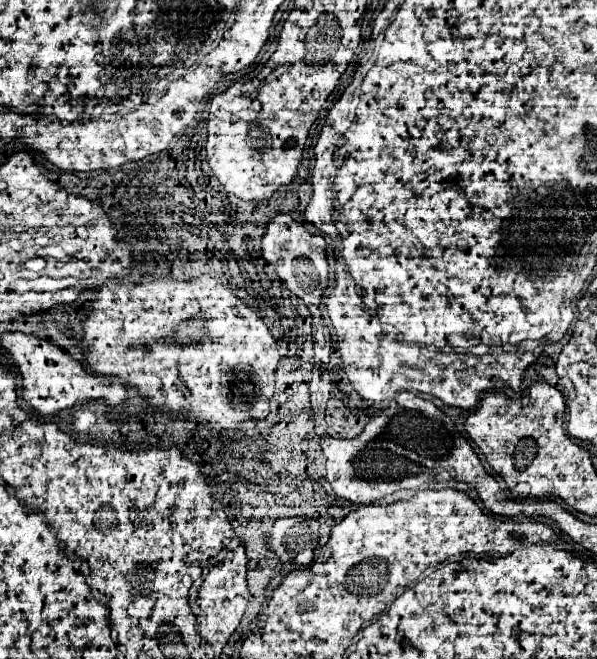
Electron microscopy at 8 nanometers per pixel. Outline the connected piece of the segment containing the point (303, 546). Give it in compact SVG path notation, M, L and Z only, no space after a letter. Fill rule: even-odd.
M286 517L274 521L270 529L270 549L284 563L308 565L318 545L318 521L310 517Z

